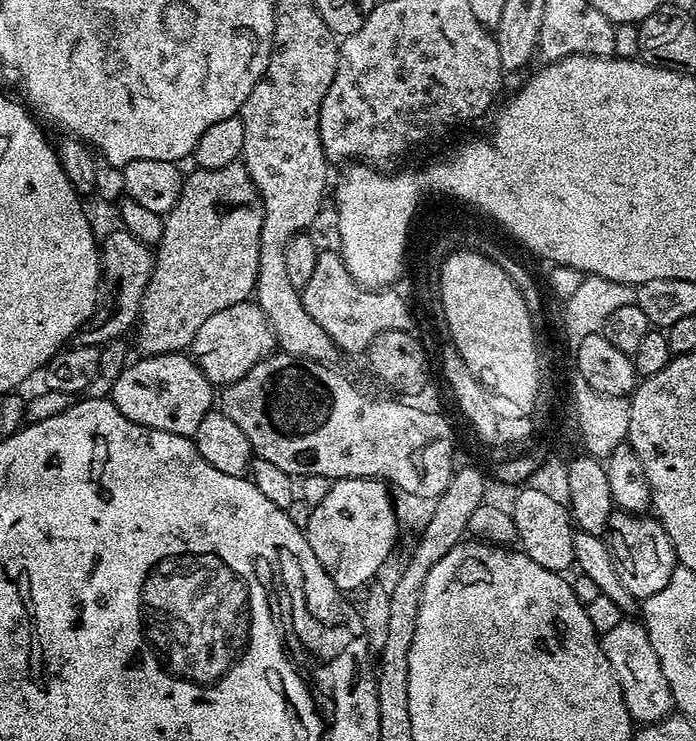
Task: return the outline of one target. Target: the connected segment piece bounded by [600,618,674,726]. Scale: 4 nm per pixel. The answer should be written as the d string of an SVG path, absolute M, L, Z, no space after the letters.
M625 618L614 626L614 630L606 630L600 636L602 654L606 654L606 662L614 670L618 678L618 686L622 686L622 694L626 702L626 710L632 715L637 725L653 724L664 719L673 711L670 684L662 670L658 654L650 642L650 634L643 623L636 618Z

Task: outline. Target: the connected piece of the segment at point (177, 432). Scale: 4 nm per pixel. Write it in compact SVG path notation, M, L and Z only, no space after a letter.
M171 352L140 356L127 363L114 382L110 399L122 415L130 418L130 422L175 436L192 438L195 437L202 418L213 411L214 386L206 378L206 374L202 374L191 355Z

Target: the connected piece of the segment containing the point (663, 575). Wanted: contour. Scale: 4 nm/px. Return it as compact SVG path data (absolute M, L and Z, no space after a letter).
M613 511L606 543L612 550L612 559L616 562L618 578L622 578L622 586L626 586L626 590L630 590L630 594L640 602L662 590L678 565L670 534L666 534L659 520L648 514Z

